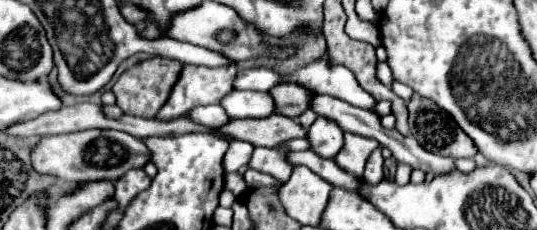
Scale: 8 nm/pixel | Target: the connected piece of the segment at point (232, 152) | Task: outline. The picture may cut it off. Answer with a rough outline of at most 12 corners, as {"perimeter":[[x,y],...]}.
{"perimeter":[[231,141],[223,157],[225,173],[245,167],[253,145]]}

